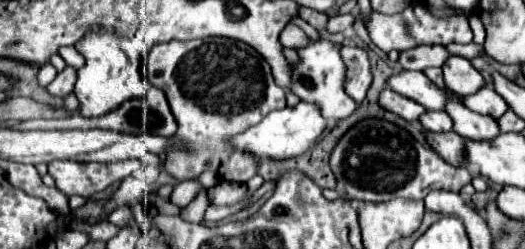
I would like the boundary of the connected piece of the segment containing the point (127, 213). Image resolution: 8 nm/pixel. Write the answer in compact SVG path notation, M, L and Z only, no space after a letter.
M122 205L122 207L114 209L108 219L110 219L114 225L118 225L118 227L126 227L126 225L130 223L130 219L132 219L132 211L130 211L130 207Z

